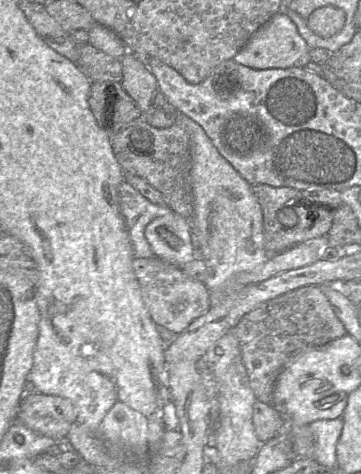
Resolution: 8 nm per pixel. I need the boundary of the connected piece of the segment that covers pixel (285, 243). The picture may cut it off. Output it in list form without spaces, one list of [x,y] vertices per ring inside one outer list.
[[[255,185],[252,190],[262,209],[264,247],[268,253],[280,253],[301,242],[327,236],[332,224],[333,210],[308,205],[302,198],[303,190],[269,185]]]

